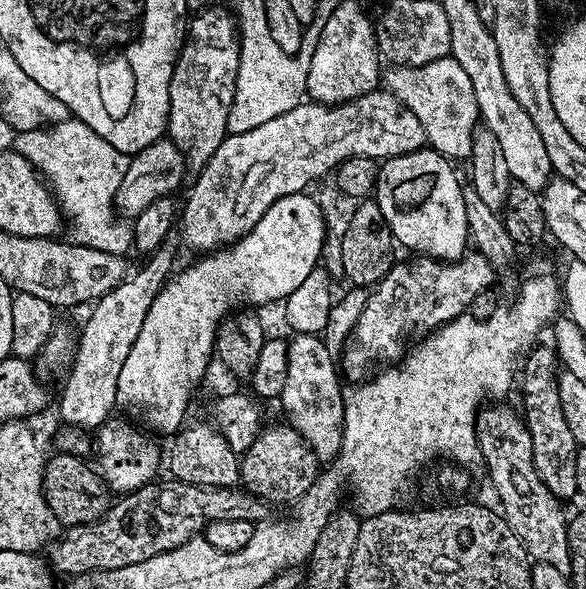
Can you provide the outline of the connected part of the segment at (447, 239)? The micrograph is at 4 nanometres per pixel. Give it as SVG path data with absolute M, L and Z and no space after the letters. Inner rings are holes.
M428 146L405 156L395 156L393 160L385 160L379 165L374 199L378 206L382 206L382 214L386 214L386 222L401 249L409 248L412 251L409 253L433 256L435 260L459 260L469 247L464 188L452 167L451 159Z

